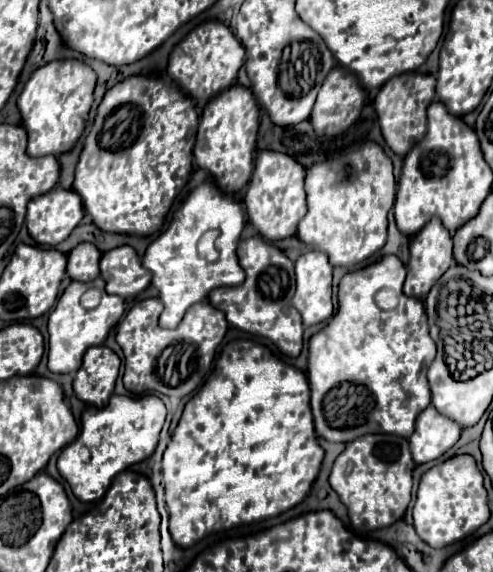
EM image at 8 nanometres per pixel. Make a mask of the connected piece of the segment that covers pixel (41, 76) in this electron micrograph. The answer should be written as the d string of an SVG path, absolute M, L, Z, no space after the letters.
M78 59L50 61L36 69L18 97L18 109L22 115L22 125L28 133L28 155L62 155L72 149L72 145L82 135L88 111L92 107L92 93L96 85L94 71Z

